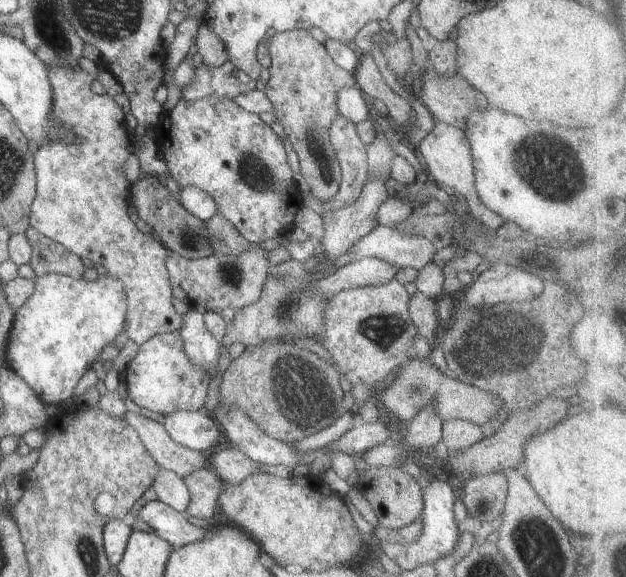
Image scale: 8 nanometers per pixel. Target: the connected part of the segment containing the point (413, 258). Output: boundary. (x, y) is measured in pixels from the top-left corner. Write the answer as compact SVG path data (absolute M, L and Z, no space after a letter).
M377 225L348 248L342 263L375 257L398 269L411 267L420 271L432 261L437 251L438 248L428 238L407 236L395 227Z

